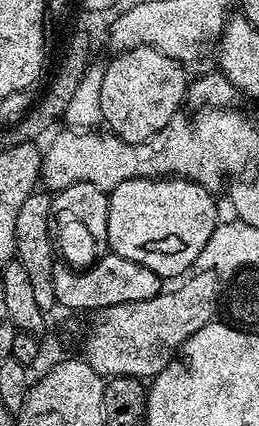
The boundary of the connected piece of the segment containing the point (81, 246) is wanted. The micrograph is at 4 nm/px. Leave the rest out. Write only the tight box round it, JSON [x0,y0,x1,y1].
[51,183,108,269]

